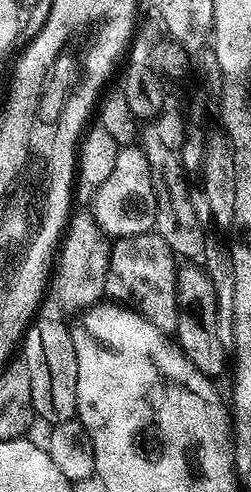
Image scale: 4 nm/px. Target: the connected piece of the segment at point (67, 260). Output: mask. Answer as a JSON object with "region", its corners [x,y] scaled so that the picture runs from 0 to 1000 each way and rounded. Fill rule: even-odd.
{"region":[[[371,445],[347,449],[279,447],[267,472],[235,498],[235,520],[219,530],[219,553],[187,581],[191,610],[259,612],[259,620],[295,632],[351,626],[398,614],[418,596],[418,561],[438,561],[434,510],[442,490],[418,474],[390,463]]]}

